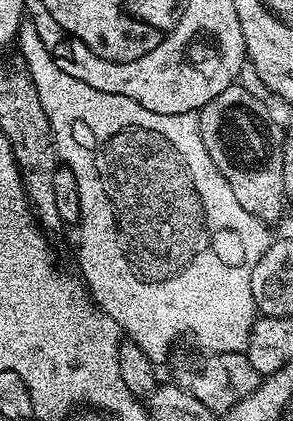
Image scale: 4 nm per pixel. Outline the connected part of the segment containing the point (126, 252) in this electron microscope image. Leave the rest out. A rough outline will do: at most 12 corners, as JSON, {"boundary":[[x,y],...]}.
{"boundary":[[21,61],[81,198],[79,275],[153,362],[244,352],[274,236],[199,115]]}

